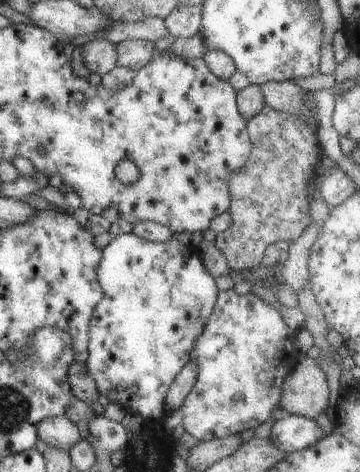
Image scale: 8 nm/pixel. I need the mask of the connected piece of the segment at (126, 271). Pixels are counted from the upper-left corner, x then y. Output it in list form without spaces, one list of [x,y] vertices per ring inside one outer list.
[[[132,233],[119,234],[102,249],[102,258],[97,268],[97,279],[104,294],[94,308],[92,322],[90,322],[88,358],[86,366],[90,379],[94,379],[99,394],[104,395],[110,402],[118,403],[127,413],[138,413],[143,418],[160,418],[165,412],[165,396],[174,380],[174,377],[182,370],[182,367],[191,359],[191,350],[196,346],[196,341],[204,330],[208,317],[212,314],[216,304],[217,294],[215,278],[207,270],[197,248],[184,245],[177,239],[170,238],[165,243],[147,241]]]

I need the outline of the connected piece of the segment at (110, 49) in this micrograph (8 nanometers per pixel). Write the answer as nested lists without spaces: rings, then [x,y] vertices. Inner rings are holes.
[[[94,38],[80,46],[88,67],[94,74],[106,74],[117,65],[117,45],[106,39]]]

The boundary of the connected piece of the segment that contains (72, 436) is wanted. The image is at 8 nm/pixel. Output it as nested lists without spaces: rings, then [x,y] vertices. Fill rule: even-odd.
[[[66,415],[42,419],[36,426],[39,438],[59,449],[71,449],[81,438],[80,429]]]

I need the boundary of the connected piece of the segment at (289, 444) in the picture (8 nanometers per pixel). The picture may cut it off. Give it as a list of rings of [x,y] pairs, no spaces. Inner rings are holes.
[[[286,413],[284,418],[274,423],[269,438],[280,450],[291,453],[304,450],[325,436],[316,419]]]

